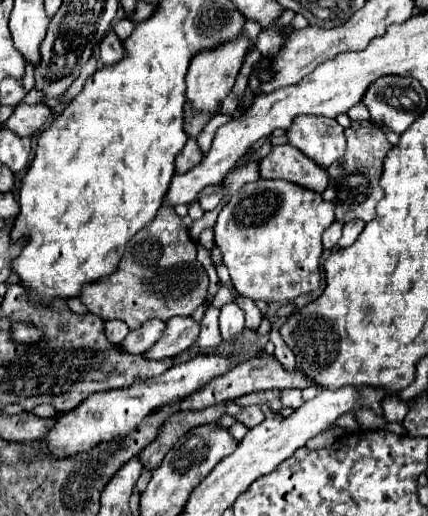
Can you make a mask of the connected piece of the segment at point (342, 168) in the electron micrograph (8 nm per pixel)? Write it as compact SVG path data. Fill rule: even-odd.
M353 121L351 127L345 129L345 137L347 137L347 151L343 159L327 167L331 181L327 191L323 193L323 199L335 203L335 215L339 223L349 223L353 219L371 221L375 217L375 207L383 197L383 191L379 189L383 159L393 145L385 139L383 131L377 129L377 125L373 125L371 121Z

